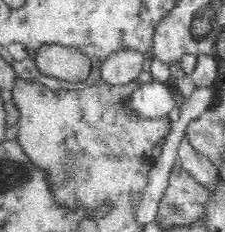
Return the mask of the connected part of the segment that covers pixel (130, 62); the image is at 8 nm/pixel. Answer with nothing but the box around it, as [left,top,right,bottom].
[100,49,146,85]

